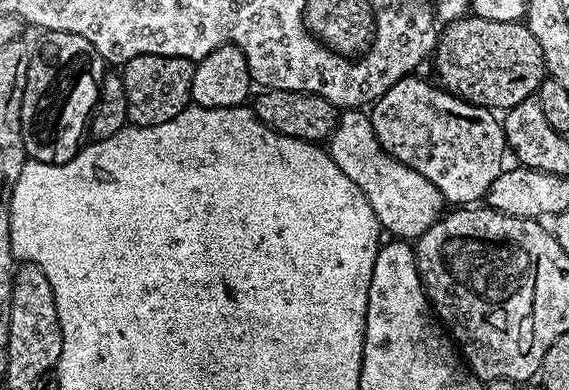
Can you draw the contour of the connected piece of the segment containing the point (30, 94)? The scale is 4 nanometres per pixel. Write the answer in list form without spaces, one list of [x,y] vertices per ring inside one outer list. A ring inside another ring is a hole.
[[[39,29],[26,46],[18,127],[23,151],[35,162],[64,160],[80,142],[84,119],[104,77],[104,59],[80,32]]]

